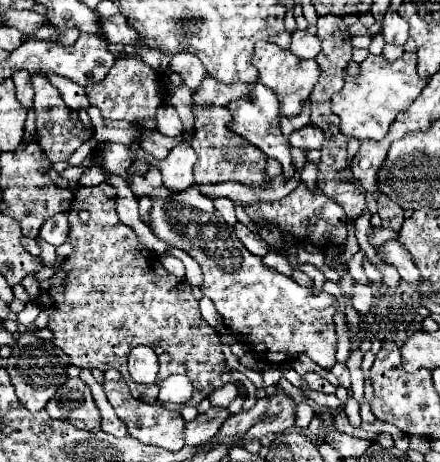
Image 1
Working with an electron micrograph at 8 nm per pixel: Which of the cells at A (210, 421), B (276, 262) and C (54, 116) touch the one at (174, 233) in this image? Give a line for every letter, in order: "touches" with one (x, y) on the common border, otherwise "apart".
A: apart
B: touches (274, 269)
C: apart

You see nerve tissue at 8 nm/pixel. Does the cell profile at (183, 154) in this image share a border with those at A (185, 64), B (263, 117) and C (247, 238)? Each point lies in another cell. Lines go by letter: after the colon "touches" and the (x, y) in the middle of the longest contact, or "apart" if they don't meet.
A: apart
B: apart
C: apart

